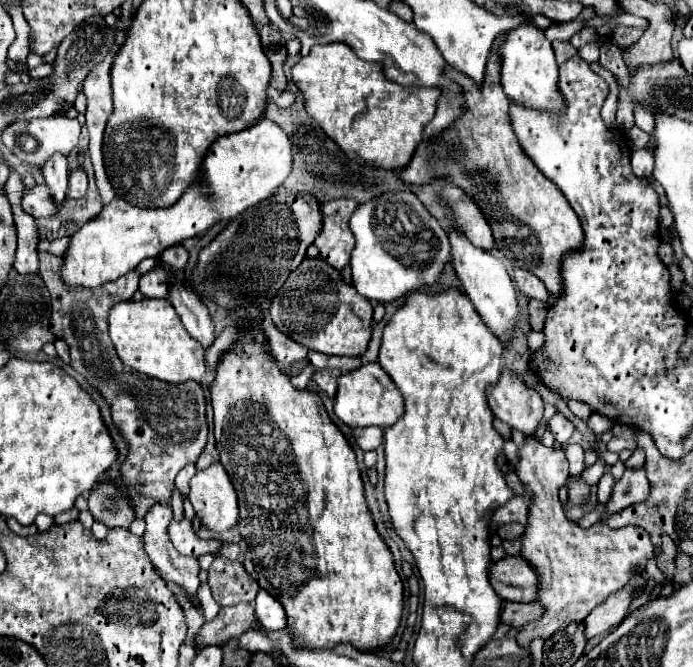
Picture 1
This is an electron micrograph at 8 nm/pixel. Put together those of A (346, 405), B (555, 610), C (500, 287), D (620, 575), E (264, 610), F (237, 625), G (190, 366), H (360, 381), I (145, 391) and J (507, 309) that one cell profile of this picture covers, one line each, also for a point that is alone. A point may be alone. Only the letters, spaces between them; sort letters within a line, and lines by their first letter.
A H
B D
C J
E
F
G
I

